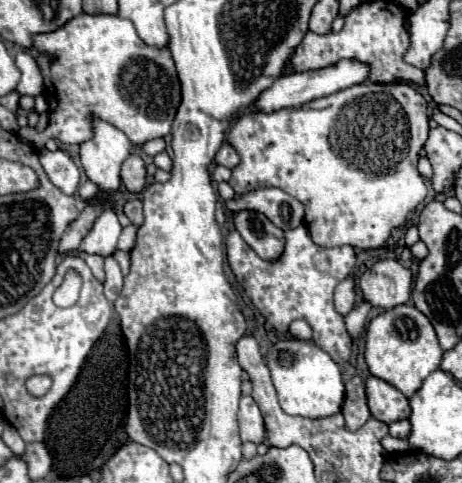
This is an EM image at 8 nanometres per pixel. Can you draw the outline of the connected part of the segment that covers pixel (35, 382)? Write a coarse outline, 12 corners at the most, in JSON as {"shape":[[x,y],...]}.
{"shape":[[30,377],[26,387],[40,397],[50,389],[50,377]]}

